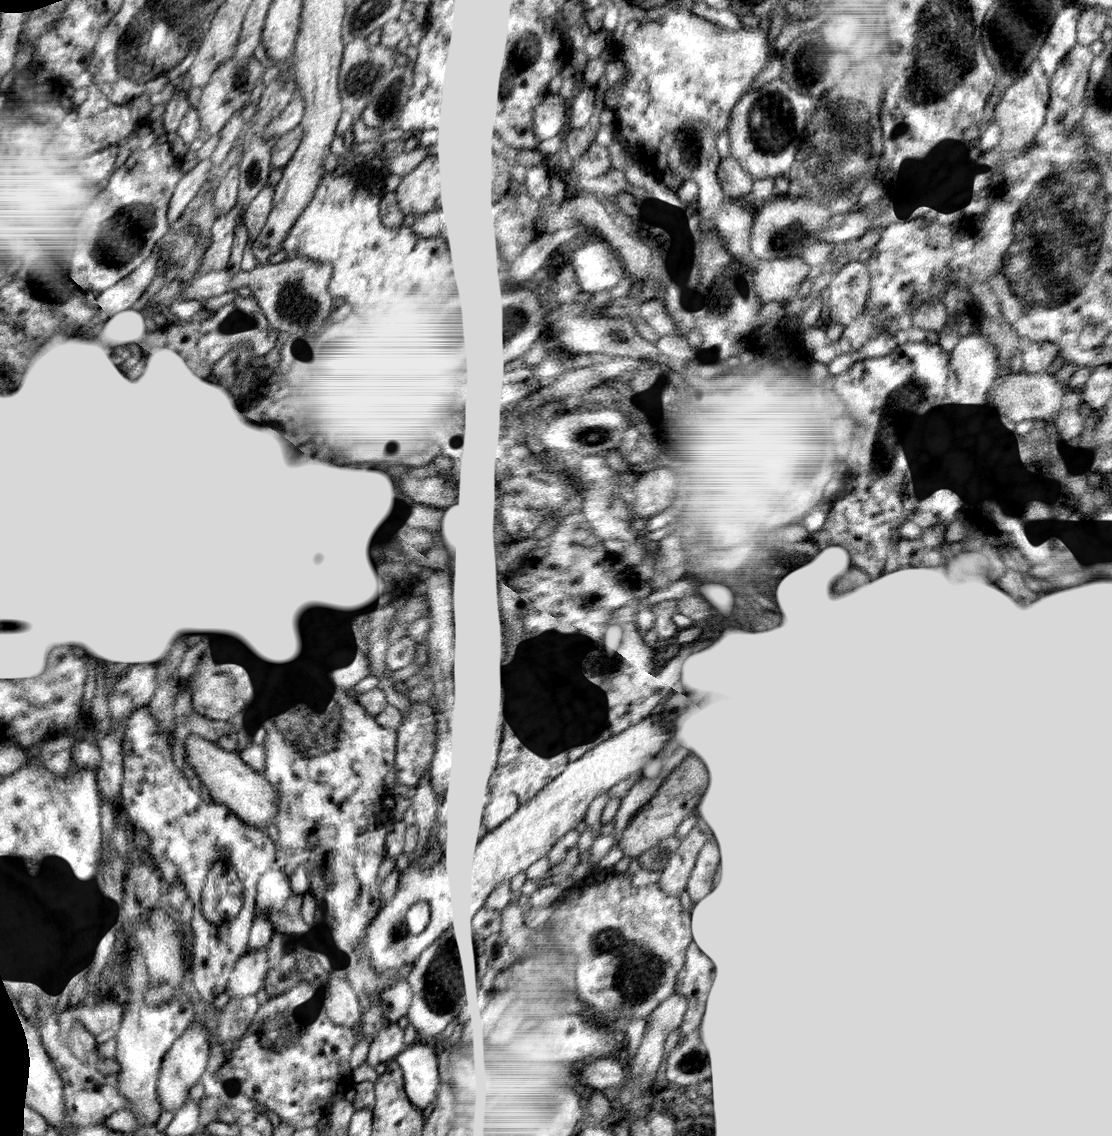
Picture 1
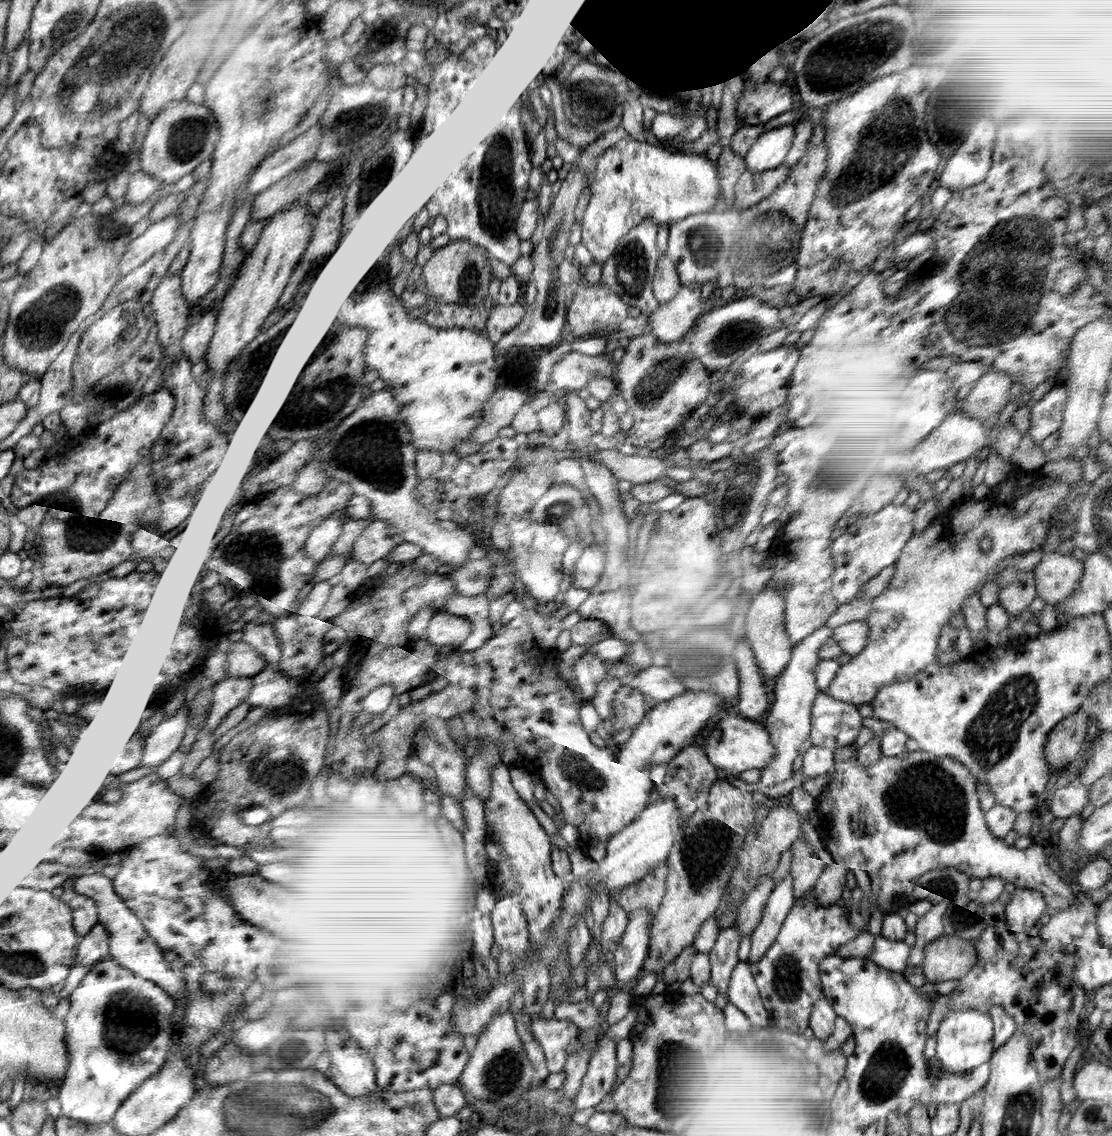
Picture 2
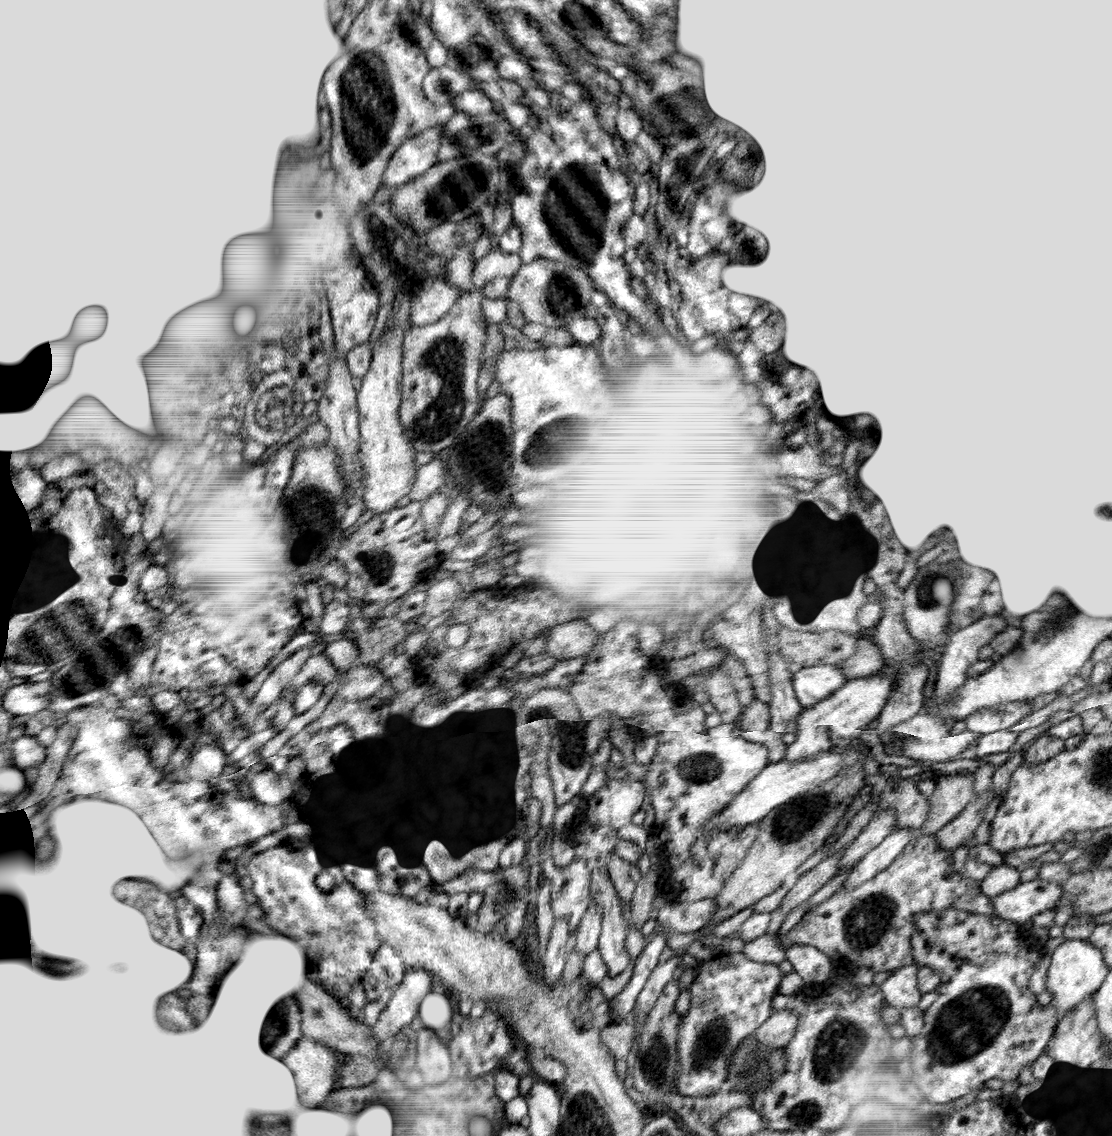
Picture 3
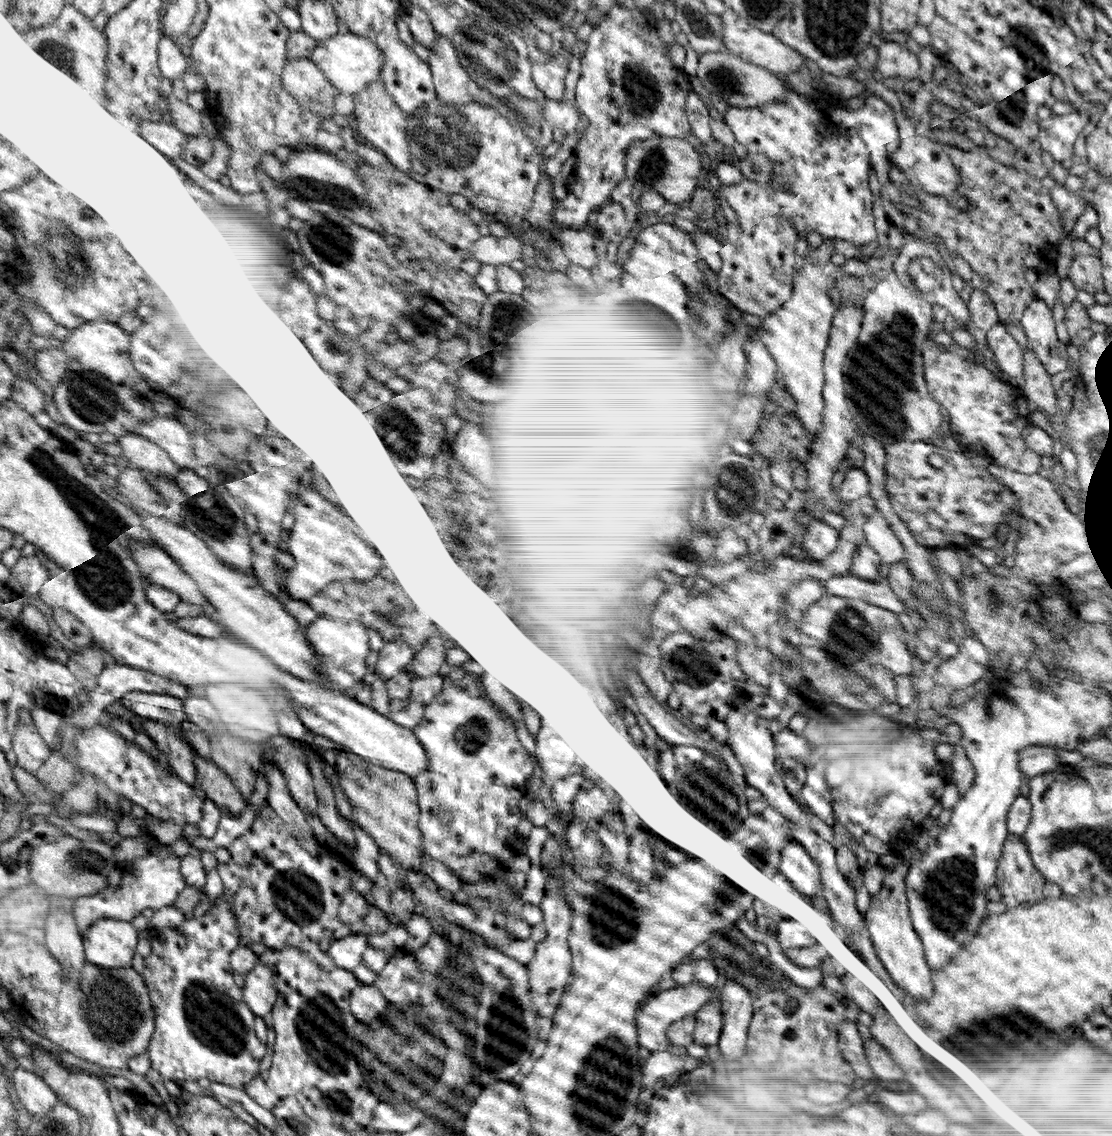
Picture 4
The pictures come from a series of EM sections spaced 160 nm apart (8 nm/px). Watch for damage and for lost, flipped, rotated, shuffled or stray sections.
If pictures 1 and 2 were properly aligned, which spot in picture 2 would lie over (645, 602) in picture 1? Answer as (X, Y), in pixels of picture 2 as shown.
(576, 694)

